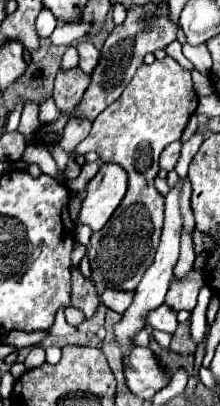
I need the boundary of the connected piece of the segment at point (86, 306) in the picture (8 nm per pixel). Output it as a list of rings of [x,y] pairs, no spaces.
[[[72,268],[72,306],[80,308],[86,314],[86,318],[92,318],[98,304],[100,298],[96,294],[92,280],[84,278],[78,268]]]

